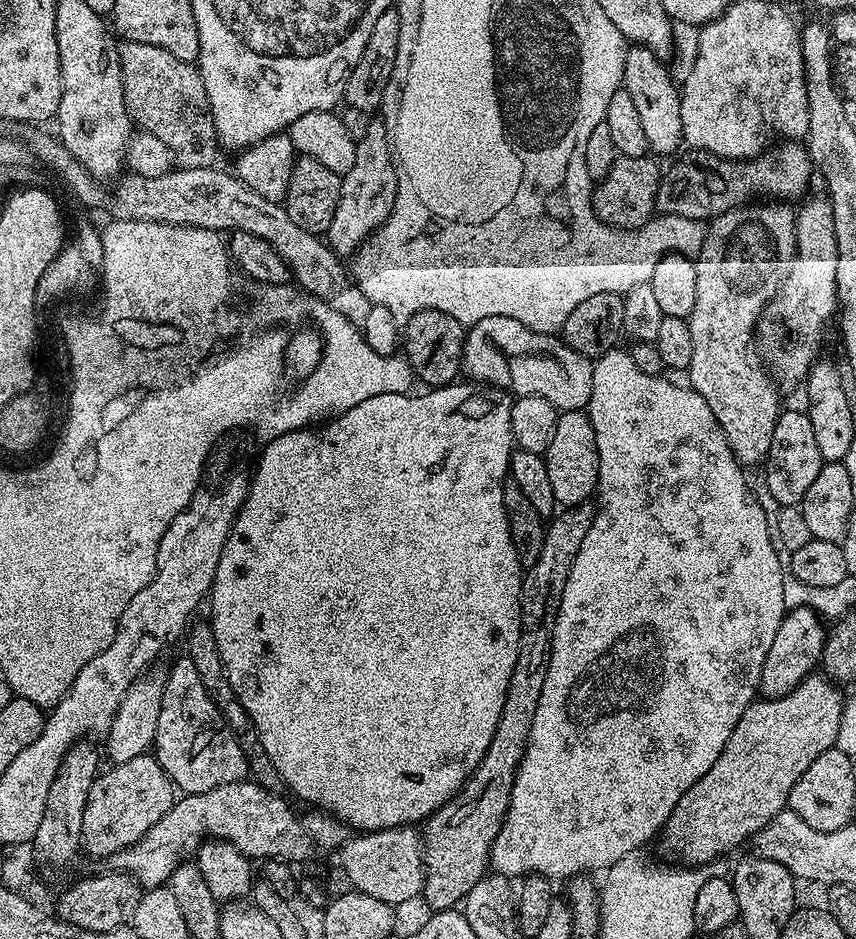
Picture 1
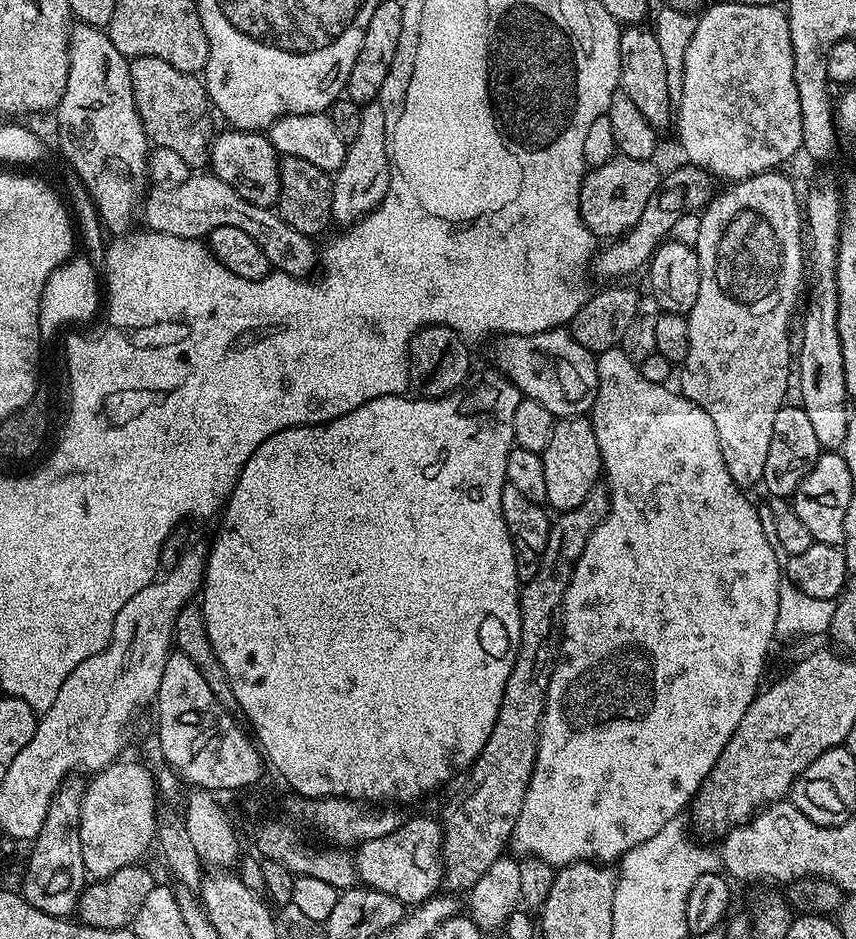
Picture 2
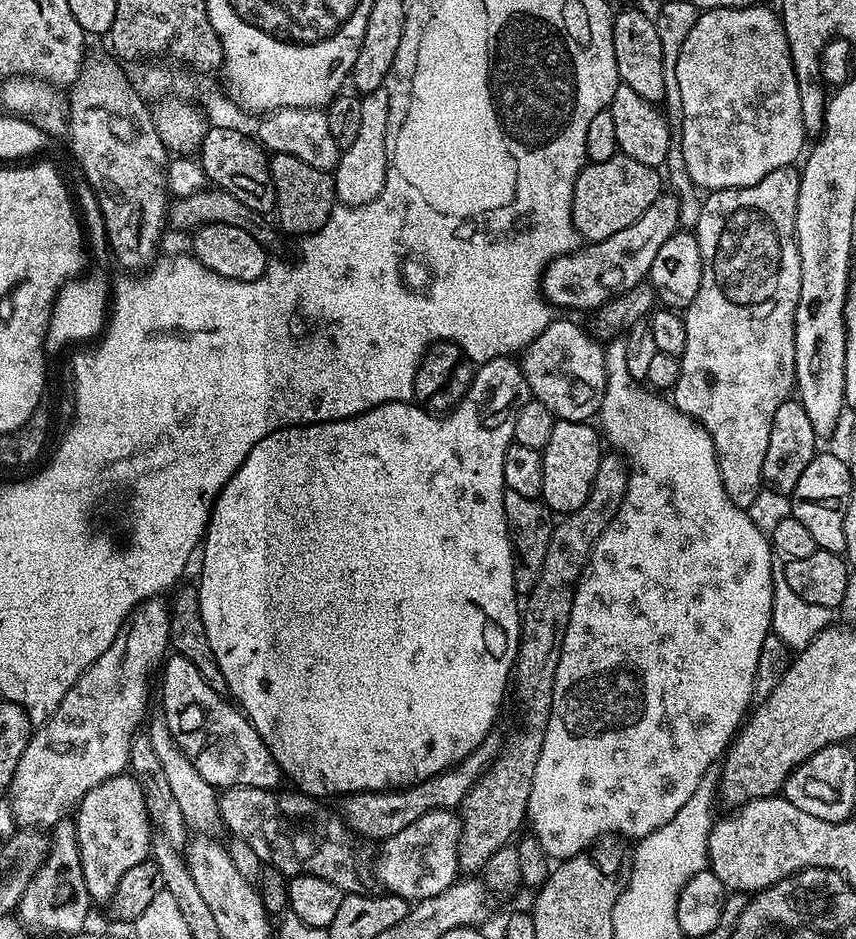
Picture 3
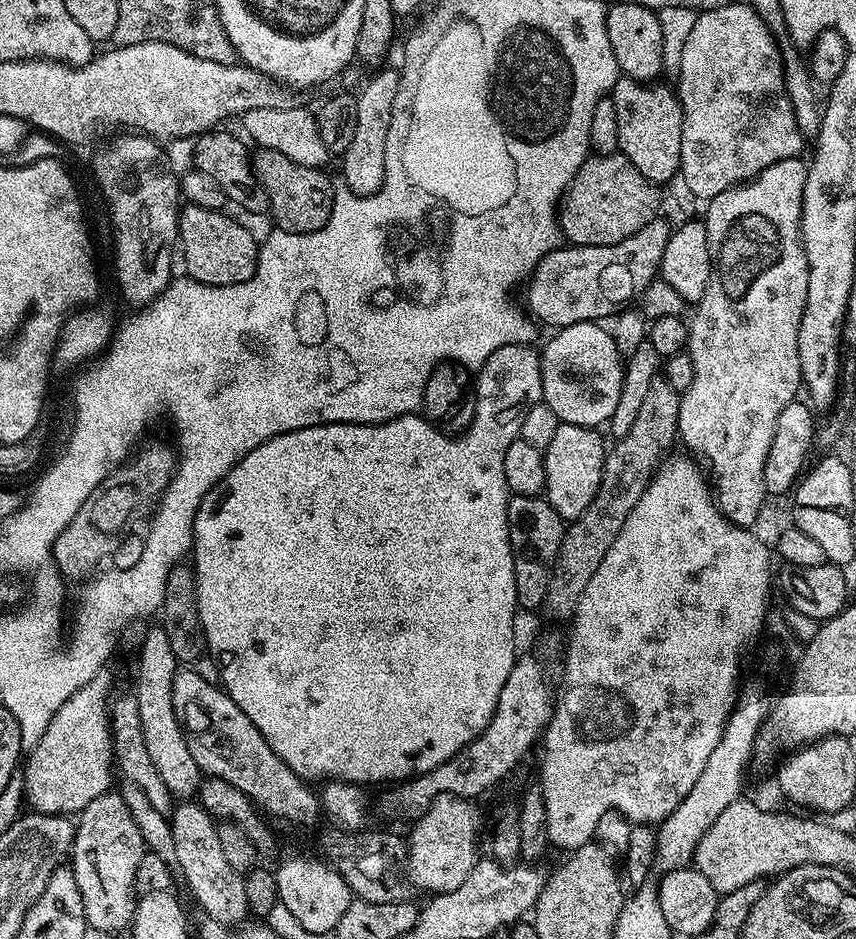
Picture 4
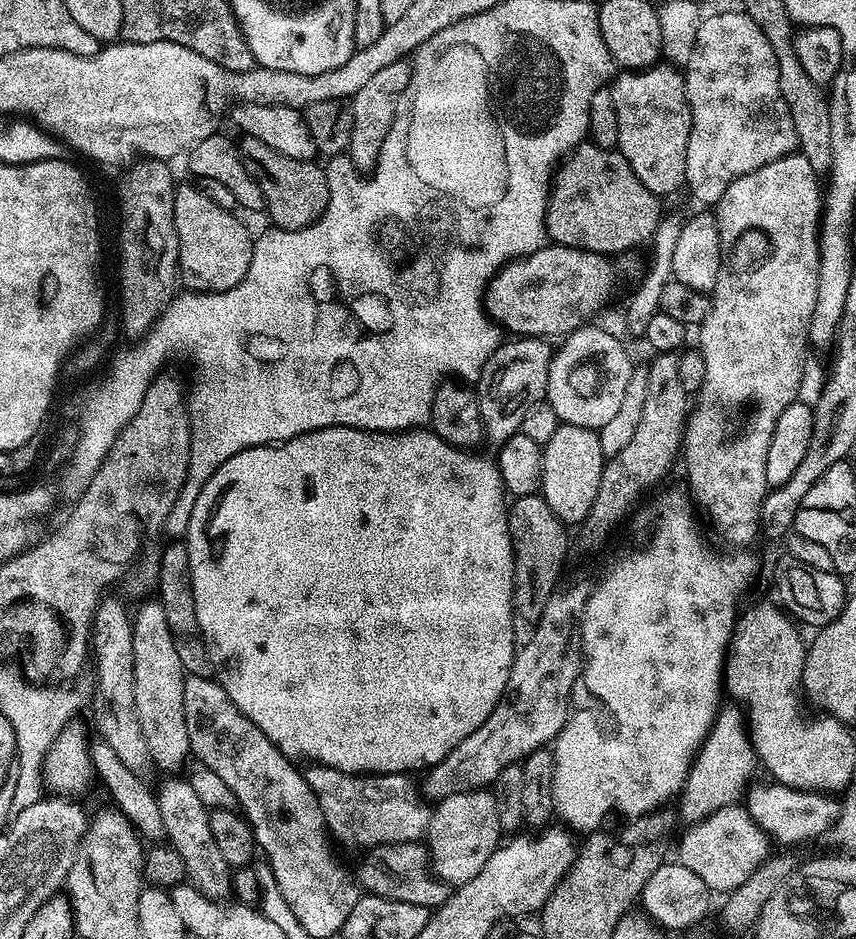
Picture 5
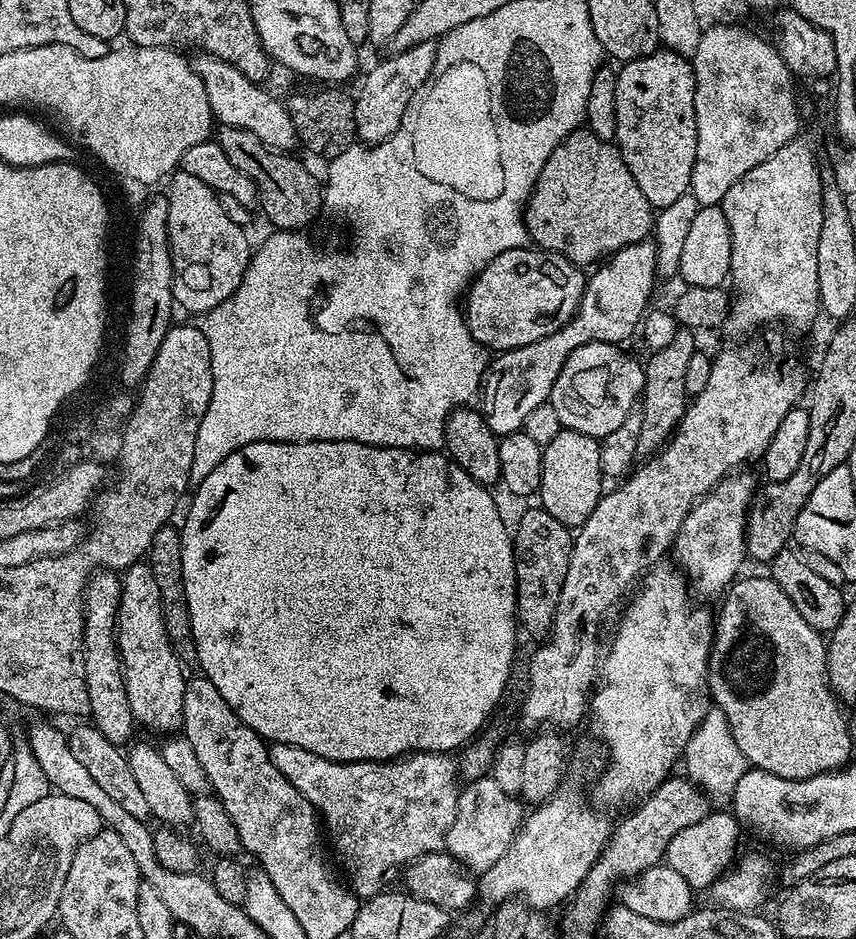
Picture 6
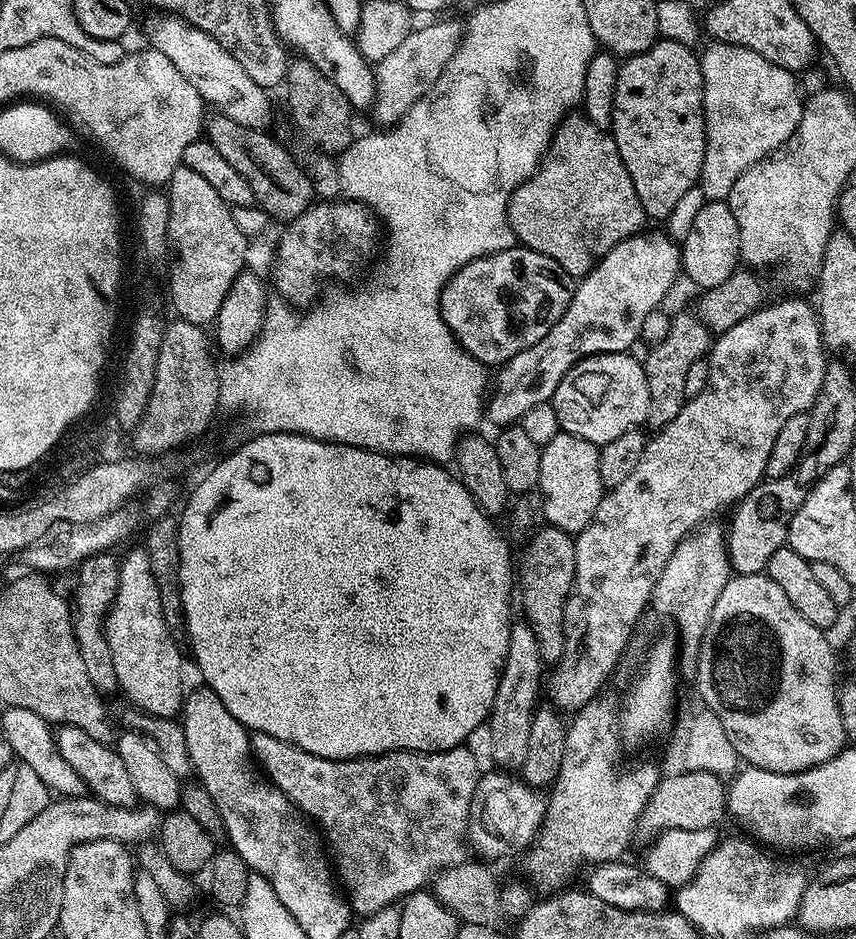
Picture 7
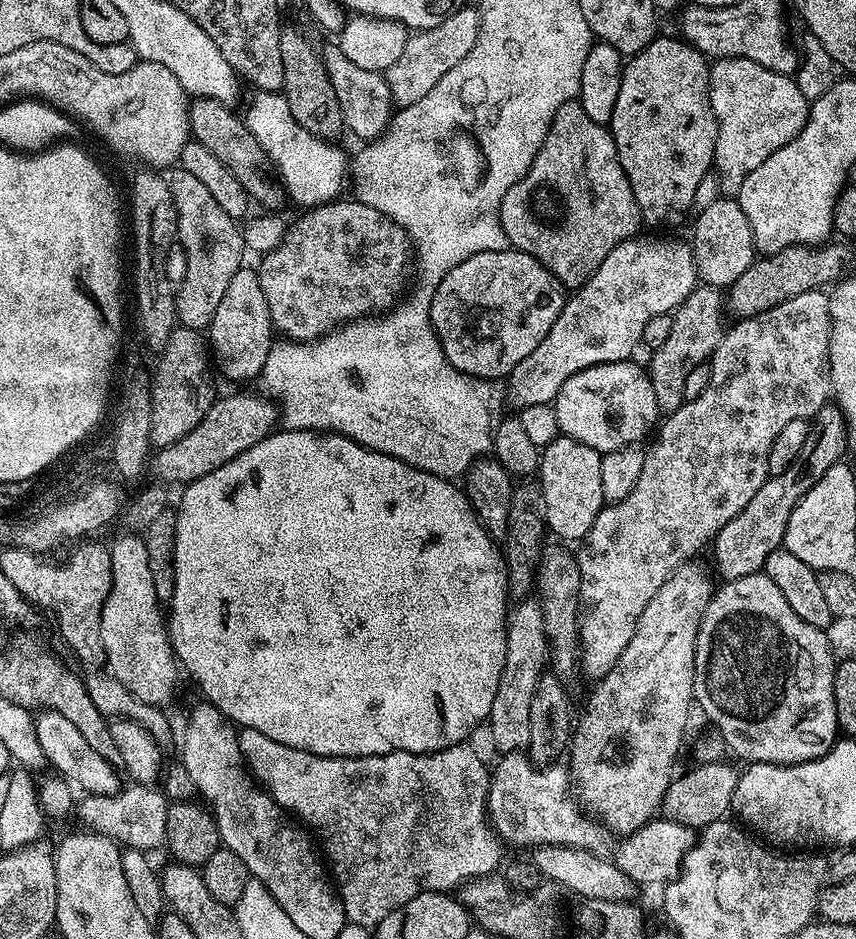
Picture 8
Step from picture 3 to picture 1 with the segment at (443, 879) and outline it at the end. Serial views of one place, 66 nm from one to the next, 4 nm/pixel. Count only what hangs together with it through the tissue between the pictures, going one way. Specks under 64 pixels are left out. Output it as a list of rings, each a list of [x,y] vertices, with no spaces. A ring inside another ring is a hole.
[[[415,827],[383,828],[380,832],[356,834],[339,849],[339,867],[355,891],[370,894],[393,906],[404,904],[424,890],[424,846]],[[358,835],[358,836],[356,836]],[[356,836],[356,837],[355,837]]]

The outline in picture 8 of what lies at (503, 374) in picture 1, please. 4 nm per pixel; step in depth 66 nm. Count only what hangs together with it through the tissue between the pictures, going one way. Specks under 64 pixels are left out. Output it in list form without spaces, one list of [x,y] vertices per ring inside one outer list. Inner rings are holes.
[[[631,359],[590,366],[566,378],[554,407],[561,433],[601,454],[639,445],[640,439],[657,427],[662,416],[647,371]]]

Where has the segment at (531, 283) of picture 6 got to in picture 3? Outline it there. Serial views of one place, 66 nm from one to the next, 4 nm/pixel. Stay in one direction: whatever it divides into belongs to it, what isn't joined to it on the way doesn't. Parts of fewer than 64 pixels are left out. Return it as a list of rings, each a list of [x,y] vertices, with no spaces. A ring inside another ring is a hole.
[[[661,194],[654,202],[650,202],[650,210],[638,218],[638,222],[630,222],[626,230],[618,230],[618,234],[610,234],[610,238],[585,243],[576,251],[559,256],[554,262],[548,264],[547,270],[542,277],[542,291],[545,300],[552,305],[553,309],[577,308],[584,312],[600,308],[606,302],[610,302],[615,296],[625,296],[634,286],[645,283],[650,274],[650,266],[658,250],[680,228],[679,222],[680,198],[676,194]]]

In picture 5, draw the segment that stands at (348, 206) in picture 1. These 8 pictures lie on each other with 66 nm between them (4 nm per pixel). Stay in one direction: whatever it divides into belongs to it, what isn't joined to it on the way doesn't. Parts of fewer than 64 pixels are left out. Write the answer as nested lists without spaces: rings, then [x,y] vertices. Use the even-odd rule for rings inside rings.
[[[399,60],[383,70],[378,70],[362,90],[352,97],[350,107],[352,109],[352,129],[350,130],[350,142],[347,155],[352,159],[352,164],[362,174],[371,173],[378,162],[378,154],[382,150],[382,142],[386,142],[386,134],[390,134],[390,126],[394,122],[396,107],[401,94],[412,77],[412,66],[408,60]]]

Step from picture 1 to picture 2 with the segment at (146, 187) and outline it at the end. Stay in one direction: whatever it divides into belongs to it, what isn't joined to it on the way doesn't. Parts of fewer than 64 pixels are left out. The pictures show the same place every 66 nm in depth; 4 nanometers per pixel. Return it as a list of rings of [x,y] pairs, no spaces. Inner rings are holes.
[[[192,174],[180,185],[156,186],[145,195],[142,201],[142,216],[149,229],[153,232],[170,234],[187,240],[207,238],[218,226],[234,226],[250,234],[258,246],[262,246],[262,254],[266,254],[269,265],[273,269],[291,276],[308,278],[318,268],[318,248],[315,248],[313,237],[294,230],[280,216],[279,211],[254,206],[248,202],[222,178],[211,174]]]

